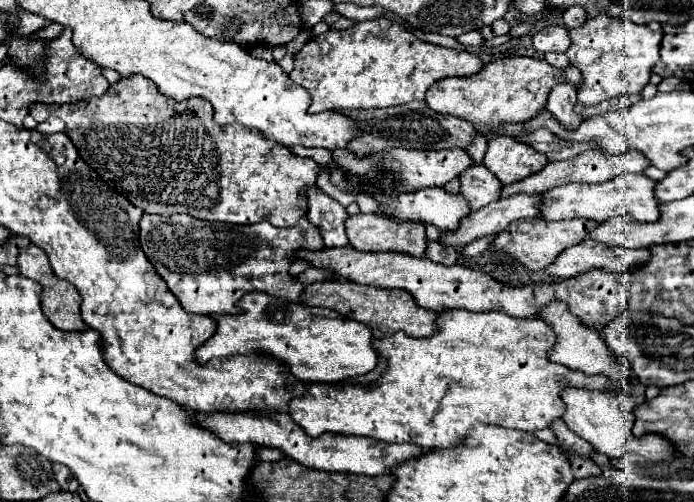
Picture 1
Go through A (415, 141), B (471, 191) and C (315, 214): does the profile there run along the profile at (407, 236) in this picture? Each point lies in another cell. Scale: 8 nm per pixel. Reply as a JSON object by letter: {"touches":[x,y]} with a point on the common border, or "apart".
{"A":"apart","B":"apart","C":{"touches":[345,229]}}

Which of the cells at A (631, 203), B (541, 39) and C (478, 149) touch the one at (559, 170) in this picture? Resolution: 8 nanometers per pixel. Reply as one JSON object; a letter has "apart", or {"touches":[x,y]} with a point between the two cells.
{"A":{"touches":[591,183]},"B":"apart","C":"apart"}

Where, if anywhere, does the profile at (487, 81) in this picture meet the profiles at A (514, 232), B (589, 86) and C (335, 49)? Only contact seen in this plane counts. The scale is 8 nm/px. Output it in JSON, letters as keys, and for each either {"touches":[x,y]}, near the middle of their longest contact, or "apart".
{"A":"apart","B":{"touches":[579,73]},"C":{"touches":[451,76]}}

